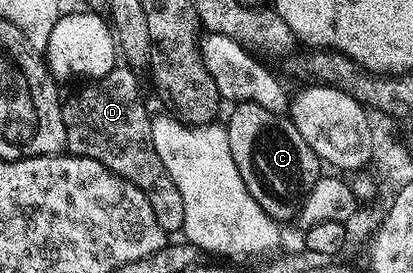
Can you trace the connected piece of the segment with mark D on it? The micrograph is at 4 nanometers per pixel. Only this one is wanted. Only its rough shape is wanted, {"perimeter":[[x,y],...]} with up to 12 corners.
{"perimeter":[[117,66],[62,101],[66,151],[149,198],[179,234],[185,202],[153,146],[138,76]]}

